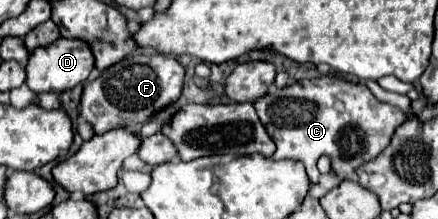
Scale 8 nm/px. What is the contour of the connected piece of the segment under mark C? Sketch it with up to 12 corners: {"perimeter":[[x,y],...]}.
{"perimeter":[[364,82],[272,86],[254,106],[312,183],[322,154],[344,180],[406,118]]}

